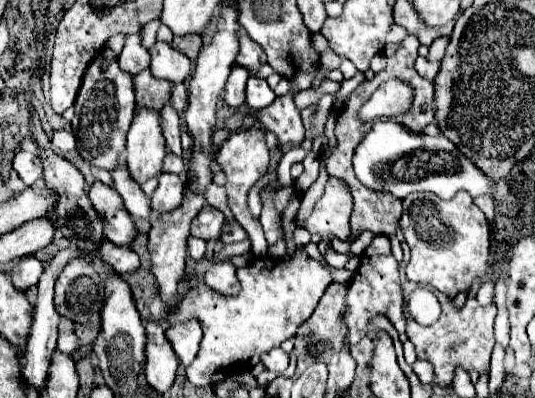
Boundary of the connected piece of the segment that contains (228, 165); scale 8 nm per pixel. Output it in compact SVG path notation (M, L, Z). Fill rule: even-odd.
M249 128L249 130L241 130L241 132L233 132L231 138L225 140L225 144L219 148L217 152L217 164L225 170L227 174L227 184L225 184L225 190L227 190L227 200L229 200L229 208L235 216L235 220L241 224L241 228L249 234L251 238L251 244L253 244L253 254L257 258L267 258L267 240L263 236L263 230L261 230L261 224L255 222L249 214L249 208L247 208L247 192L249 188L267 173L268 165L270 162L270 151L266 147L265 138L263 138L263 130L259 128Z

